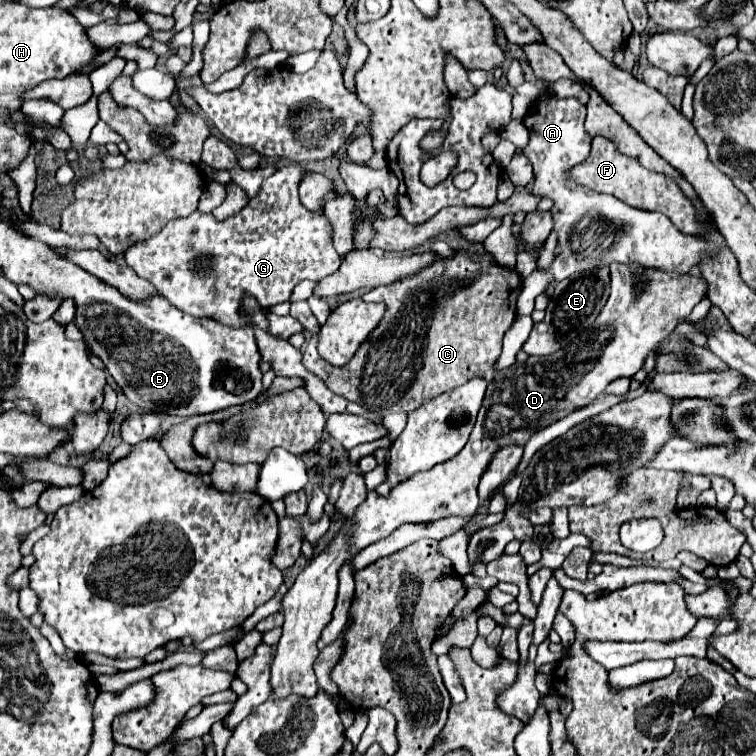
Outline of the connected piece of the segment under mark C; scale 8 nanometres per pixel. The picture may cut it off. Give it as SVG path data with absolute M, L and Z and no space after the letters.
M459 251L455 257L443 257L431 269L423 269L415 277L407 277L403 281L371 289L363 295L365 301L383 301L387 305L387 313L381 321L381 327L393 329L403 327L403 333L371 333L355 357L343 365L333 367L327 365L315 349L315 337L319 339L320 326L315 315L309 309L307 301L291 303L291 317L295 317L305 329L311 331L313 339L303 351L303 365L307 371L315 373L333 393L341 397L353 397L355 403L361 407L375 411L375 413L391 413L391 411L411 411L423 405L429 399L435 399L447 391L453 391L467 383L473 377L481 377L491 381L495 375L495 363L501 355L503 335L511 327L517 315L517 295L521 289L521 279L513 269L505 269L495 263L491 255L473 255Z

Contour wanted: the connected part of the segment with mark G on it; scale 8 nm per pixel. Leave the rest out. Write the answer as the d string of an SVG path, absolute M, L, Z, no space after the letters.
M297 165L277 169L259 195L225 221L215 221L211 213L199 211L169 221L161 233L125 251L127 265L183 313L215 317L229 325L249 323L239 313L243 291L249 291L259 305L283 303L303 279L321 281L341 265L341 257L331 245L331 225L299 201L297 185L303 173L307 169Z

